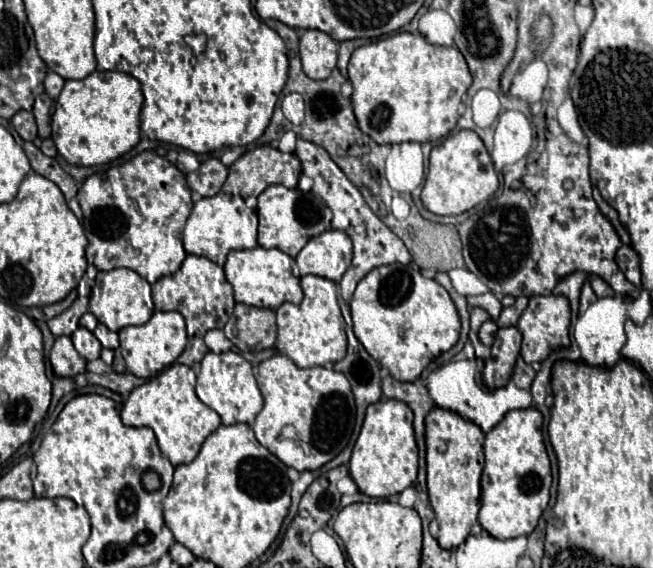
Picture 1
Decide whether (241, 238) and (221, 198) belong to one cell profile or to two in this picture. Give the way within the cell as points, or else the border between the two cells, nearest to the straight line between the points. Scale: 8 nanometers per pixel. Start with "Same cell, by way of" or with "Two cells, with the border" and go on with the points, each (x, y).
Same cell, by way of (245, 235)

